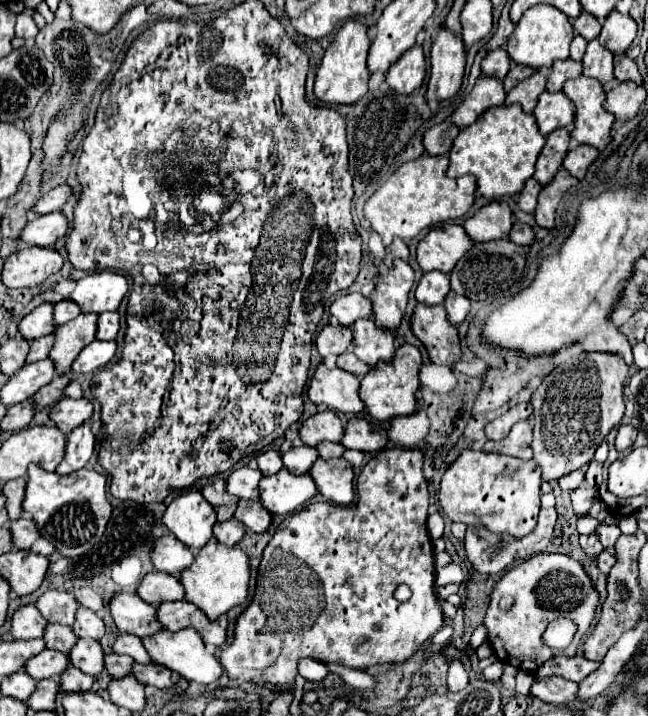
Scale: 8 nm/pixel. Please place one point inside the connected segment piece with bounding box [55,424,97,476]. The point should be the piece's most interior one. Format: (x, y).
(80, 443)

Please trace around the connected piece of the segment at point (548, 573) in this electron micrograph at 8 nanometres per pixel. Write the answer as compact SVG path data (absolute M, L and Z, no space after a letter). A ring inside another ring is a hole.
M547 552L507 570L505 576L499 578L493 586L489 598L485 626L489 630L489 642L495 650L495 656L503 664L511 664L523 672L535 672L543 662L557 654L569 658L575 656L577 644L589 630L597 606L597 592L583 566L565 554ZM561 616L573 620L577 624L577 632L565 650L551 650L551 646L543 642L543 632L551 620Z

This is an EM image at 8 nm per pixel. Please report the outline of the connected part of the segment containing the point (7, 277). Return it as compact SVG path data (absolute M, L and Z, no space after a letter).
M25 244L13 252L1 270L1 280L7 288L31 288L43 284L51 274L57 274L63 258L53 248Z

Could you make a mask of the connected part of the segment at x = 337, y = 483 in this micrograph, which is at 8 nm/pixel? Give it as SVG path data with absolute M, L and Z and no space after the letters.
M319 458L315 466L311 466L309 476L313 478L317 490L325 496L325 500L341 506L353 502L353 468L345 458Z

